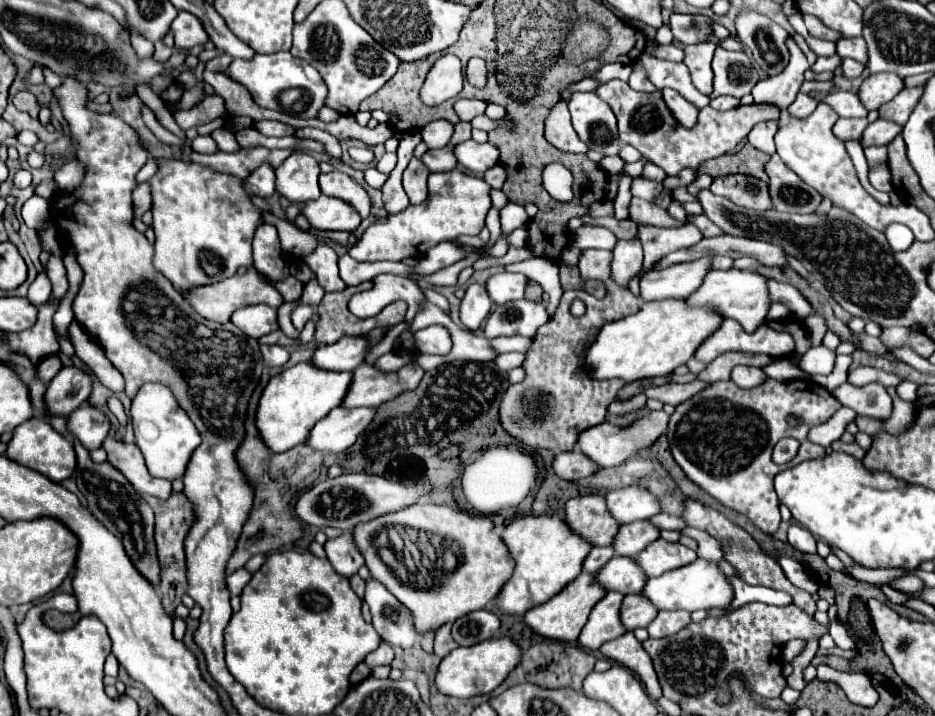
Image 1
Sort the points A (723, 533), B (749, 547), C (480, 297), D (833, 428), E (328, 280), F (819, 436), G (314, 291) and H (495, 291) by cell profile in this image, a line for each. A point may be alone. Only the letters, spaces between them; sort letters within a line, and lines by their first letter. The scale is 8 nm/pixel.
A B
C
D F
E
G
H

